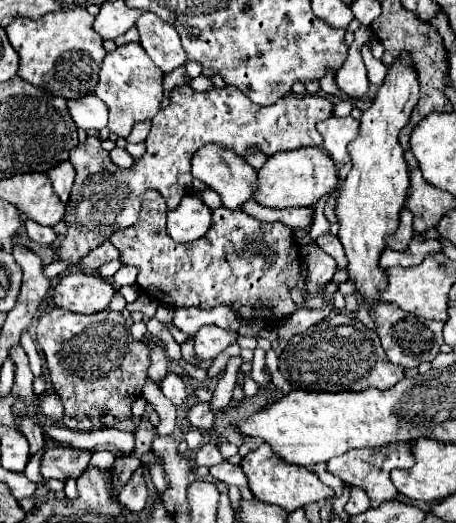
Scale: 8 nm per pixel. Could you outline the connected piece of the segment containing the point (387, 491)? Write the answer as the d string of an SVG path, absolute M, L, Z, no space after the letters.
M405 441L405 443L397 443L397 445L385 445L381 449L351 449L345 455L331 459L327 463L327 471L337 475L339 479L343 479L343 483L347 485L355 485L361 487L369 499L371 499L371 507L379 507L385 501L393 501L397 497L397 489L393 487L389 473L393 469L409 469L413 467L413 453L411 453L411 445L413 441Z

